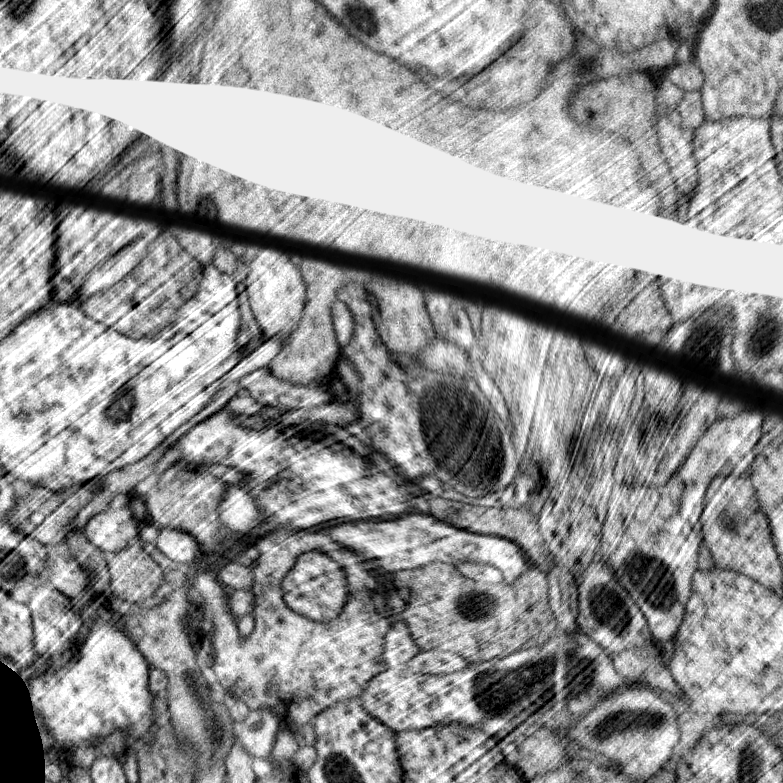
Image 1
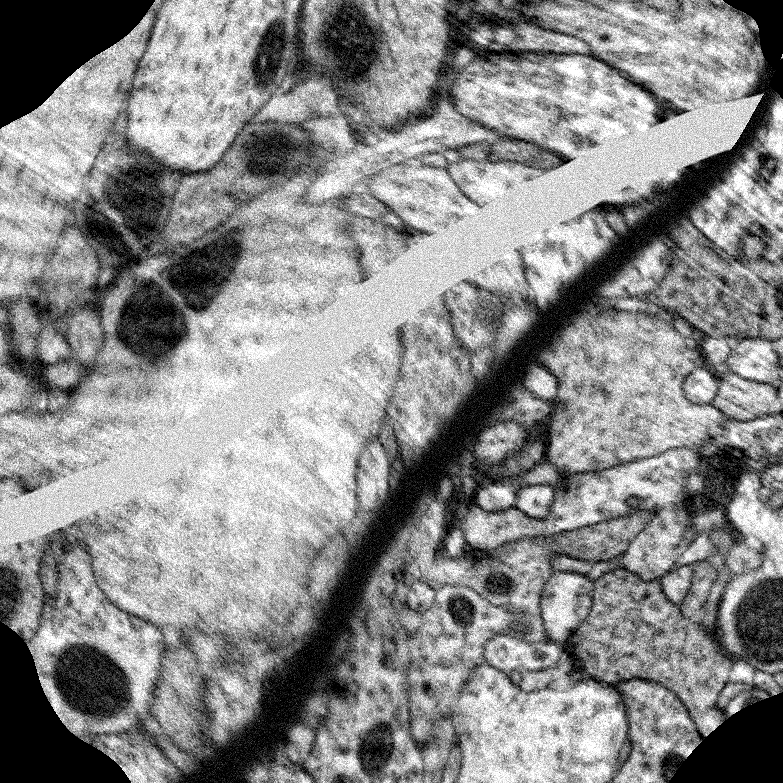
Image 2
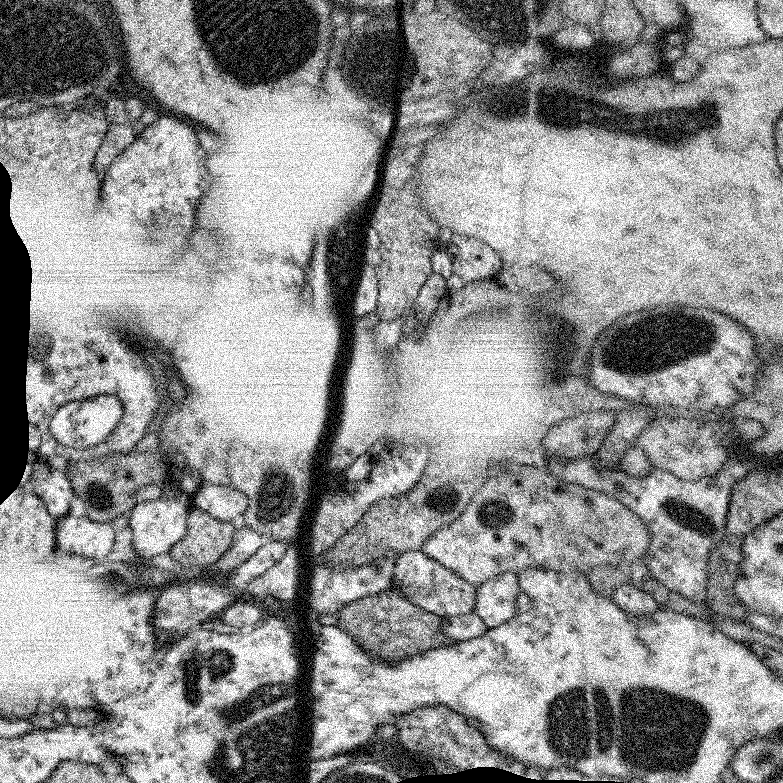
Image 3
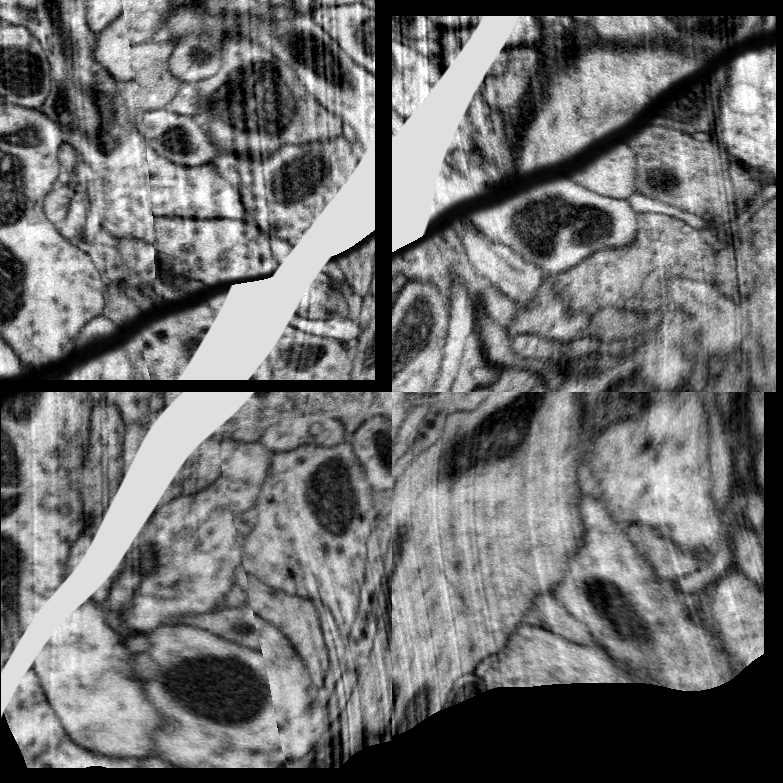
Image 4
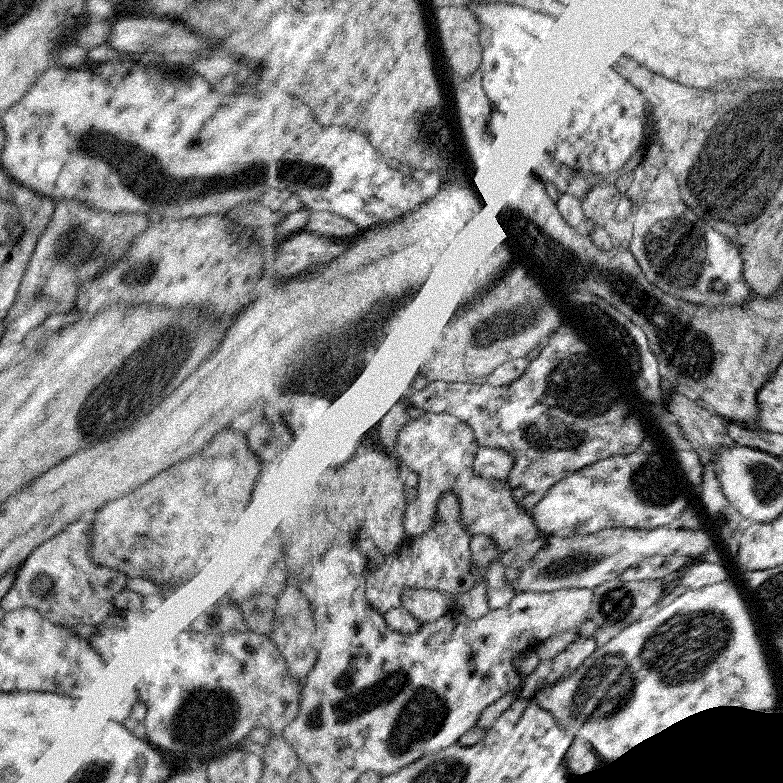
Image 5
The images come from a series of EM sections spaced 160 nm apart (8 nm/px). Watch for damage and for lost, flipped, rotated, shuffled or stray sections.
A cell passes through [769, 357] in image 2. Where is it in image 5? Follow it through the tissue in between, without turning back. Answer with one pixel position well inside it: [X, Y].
[767, 546]

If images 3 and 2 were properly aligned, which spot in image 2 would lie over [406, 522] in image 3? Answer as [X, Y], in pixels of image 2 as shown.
[526, 562]

